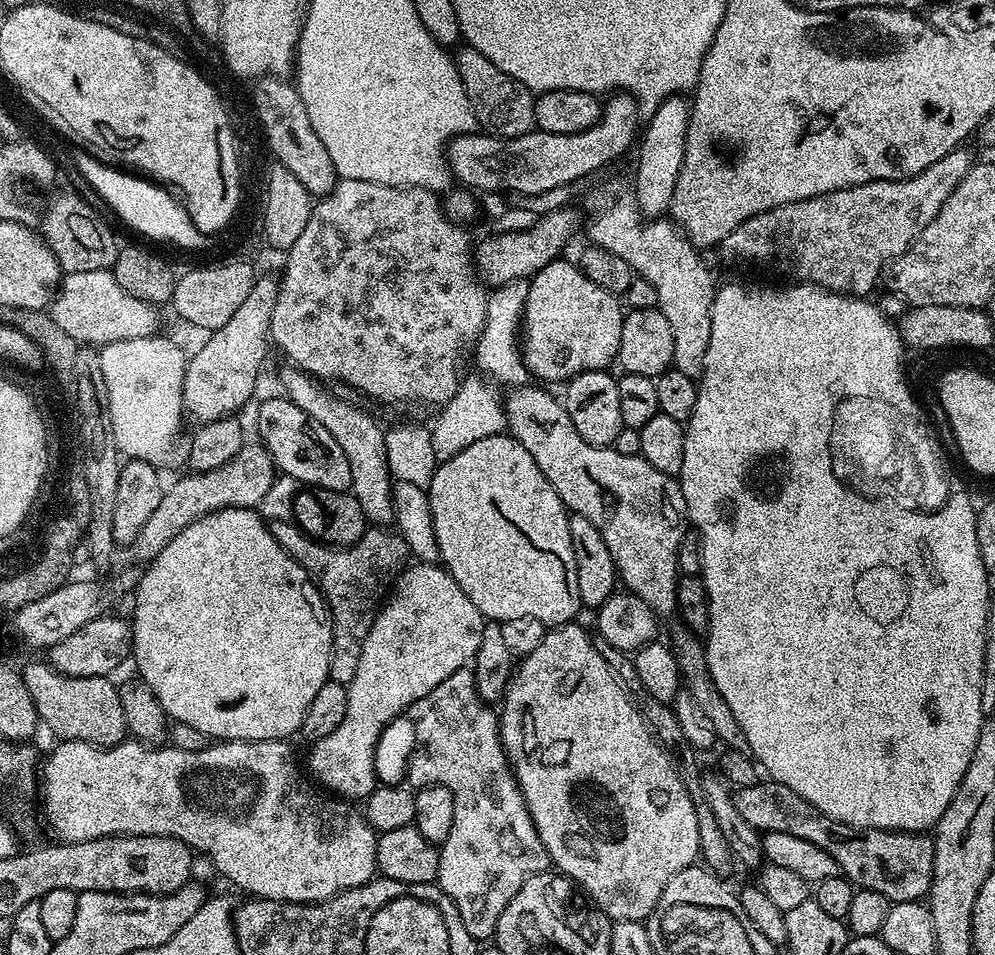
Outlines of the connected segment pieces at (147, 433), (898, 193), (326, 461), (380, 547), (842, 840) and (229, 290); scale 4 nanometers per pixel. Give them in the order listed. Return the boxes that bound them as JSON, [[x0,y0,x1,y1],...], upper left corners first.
[[99,334,186,466],[723,146,974,297],[256,398,352,491],[268,520,410,685],[734,778,934,904],[170,260,257,333]]

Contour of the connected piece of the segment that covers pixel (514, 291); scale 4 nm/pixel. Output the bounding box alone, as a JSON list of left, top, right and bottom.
[474,280,530,386]

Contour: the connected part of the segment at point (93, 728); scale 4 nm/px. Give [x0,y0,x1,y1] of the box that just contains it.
[22,662,128,746]

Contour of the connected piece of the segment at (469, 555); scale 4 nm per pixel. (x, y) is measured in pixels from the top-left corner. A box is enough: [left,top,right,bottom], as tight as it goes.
[426,434,582,626]

